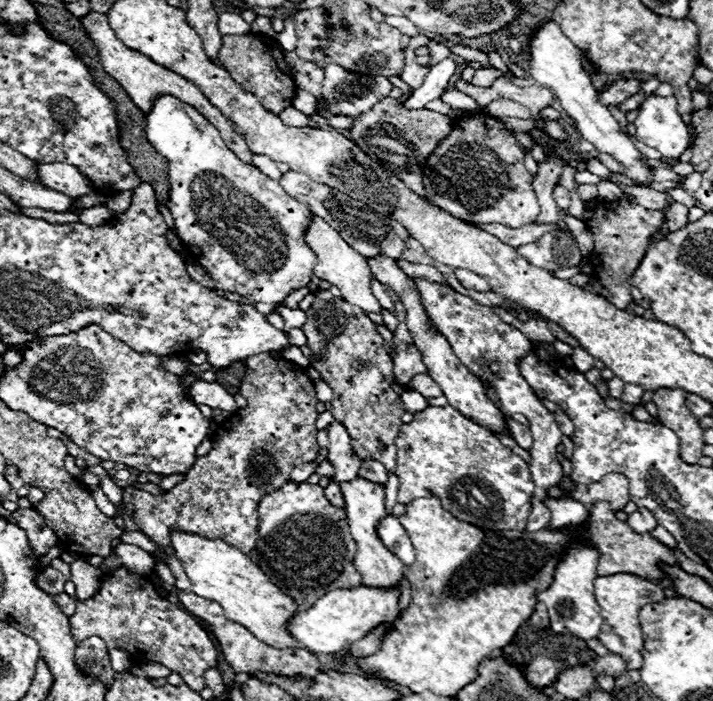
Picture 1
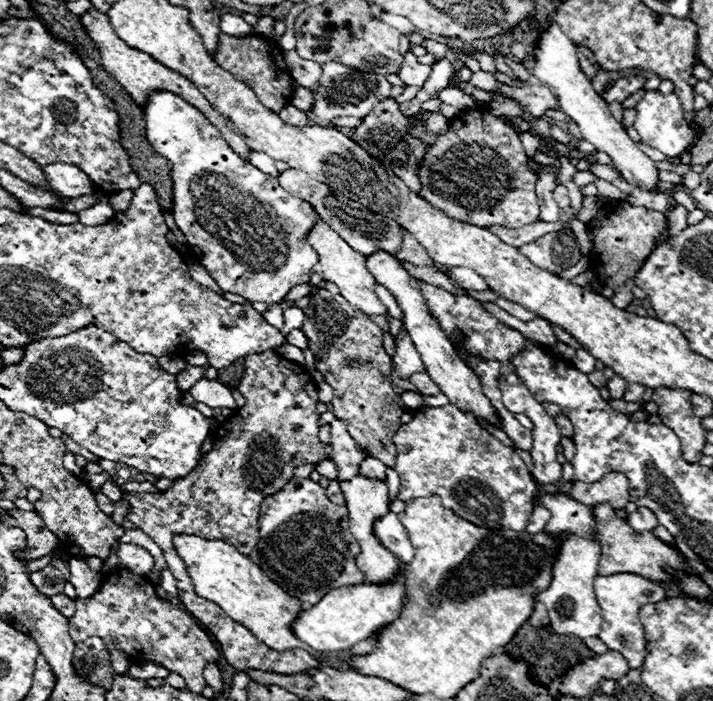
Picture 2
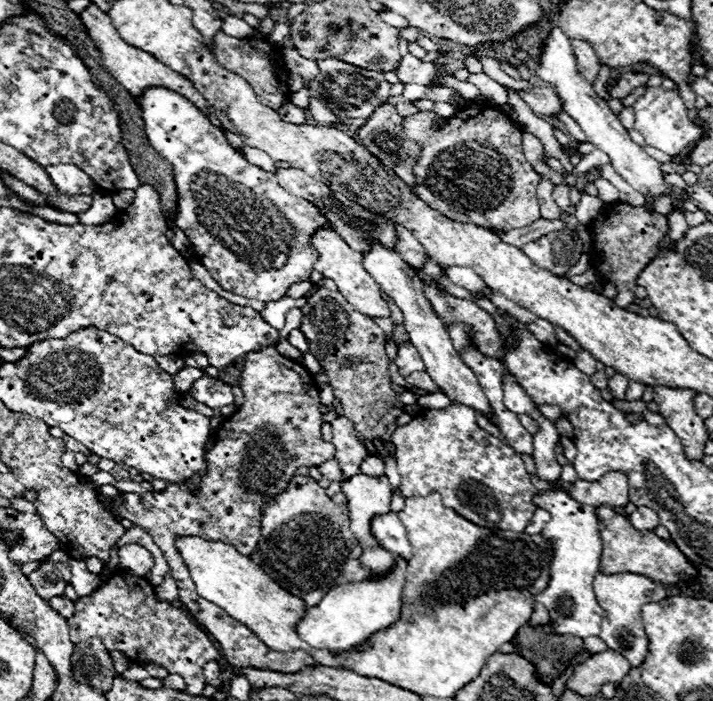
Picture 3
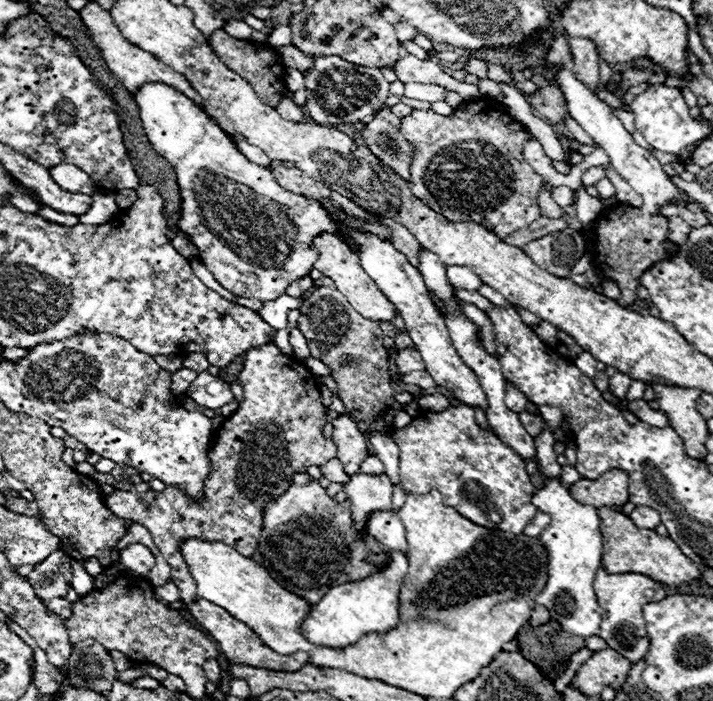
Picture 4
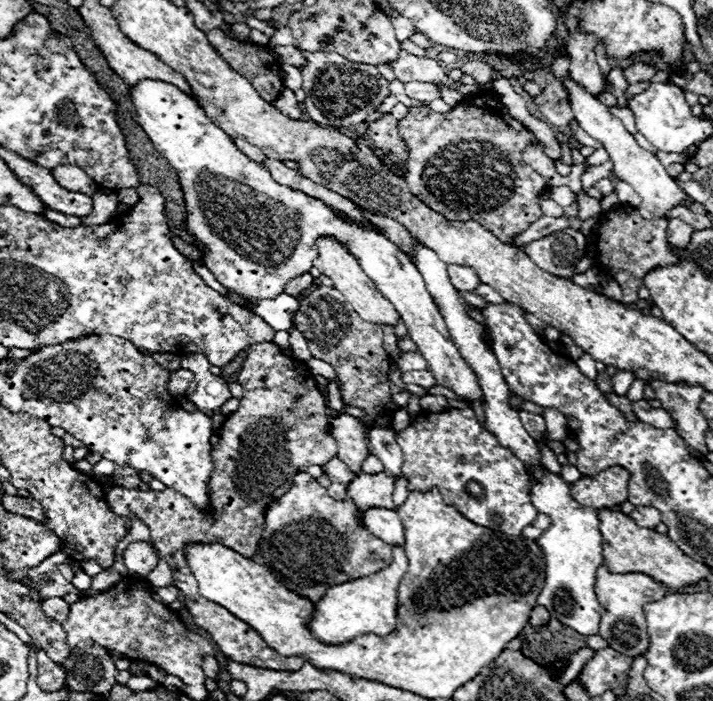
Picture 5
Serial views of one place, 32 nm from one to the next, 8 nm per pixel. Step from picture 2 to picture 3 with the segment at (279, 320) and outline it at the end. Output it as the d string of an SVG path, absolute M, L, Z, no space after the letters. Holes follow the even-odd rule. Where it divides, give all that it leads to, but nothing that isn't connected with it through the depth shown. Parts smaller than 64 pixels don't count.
M284 296L282 300L278 300L278 302L274 302L274 304L266 304L266 308L262 310L262 318L264 318L270 326L282 330L282 328L284 328L284 320L286 320L286 312L288 312L290 308L302 308L304 304L306 304L304 298L292 300L292 298L288 298L288 296Z

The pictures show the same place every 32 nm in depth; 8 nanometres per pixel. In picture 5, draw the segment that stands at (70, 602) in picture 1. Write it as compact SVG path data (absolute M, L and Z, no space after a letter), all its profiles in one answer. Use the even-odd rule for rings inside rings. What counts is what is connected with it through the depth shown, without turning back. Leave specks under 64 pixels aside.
M50 598L42 602L42 610L46 612L46 616L54 616L54 620L62 622L70 614L70 604L64 598Z

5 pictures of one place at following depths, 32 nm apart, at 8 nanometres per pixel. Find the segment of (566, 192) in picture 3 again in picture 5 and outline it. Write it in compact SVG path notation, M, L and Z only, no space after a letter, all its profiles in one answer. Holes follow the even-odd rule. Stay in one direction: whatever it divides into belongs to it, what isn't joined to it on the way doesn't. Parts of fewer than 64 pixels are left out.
M568 186L552 188L552 190L550 190L550 196L552 196L562 208L564 208L564 206L569 206L576 201L576 195L568 188Z

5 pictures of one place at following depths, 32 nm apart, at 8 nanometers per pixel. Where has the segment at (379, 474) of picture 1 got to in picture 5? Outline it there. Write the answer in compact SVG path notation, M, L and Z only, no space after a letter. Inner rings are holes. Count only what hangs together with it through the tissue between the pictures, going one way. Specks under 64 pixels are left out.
M370 454L370 456L362 462L360 472L364 472L364 474L380 474L380 472L384 472L384 466L382 466L382 462L380 462L374 454Z

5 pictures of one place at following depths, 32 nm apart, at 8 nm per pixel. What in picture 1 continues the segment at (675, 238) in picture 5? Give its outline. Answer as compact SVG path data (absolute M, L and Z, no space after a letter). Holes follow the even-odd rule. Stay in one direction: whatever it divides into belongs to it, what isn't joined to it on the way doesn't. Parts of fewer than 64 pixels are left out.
M672 202L666 210L664 210L664 218L666 218L666 228L672 232L672 230L678 230L682 228L682 224L688 222L688 208L680 202Z

